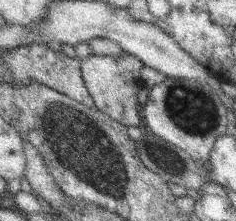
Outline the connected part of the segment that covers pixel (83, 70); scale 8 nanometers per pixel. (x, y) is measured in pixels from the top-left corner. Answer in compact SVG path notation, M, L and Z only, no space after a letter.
M91 54L80 59L80 74L84 87L91 98L93 108L121 123L124 127L139 127L142 125L139 103L135 94L141 81L139 71L143 67L141 61L129 54L119 54L111 57Z

